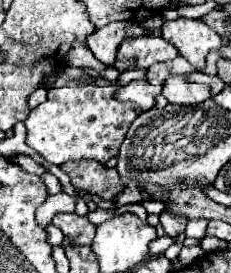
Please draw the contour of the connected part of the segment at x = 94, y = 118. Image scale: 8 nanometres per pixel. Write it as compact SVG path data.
M64 85L48 89L48 97L24 121L28 129L26 143L46 161L64 165L66 161L94 159L106 165L118 155L124 135L132 121L142 113L132 103L122 103L114 95L120 85Z

